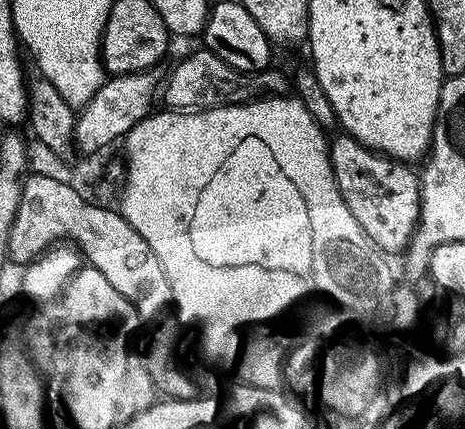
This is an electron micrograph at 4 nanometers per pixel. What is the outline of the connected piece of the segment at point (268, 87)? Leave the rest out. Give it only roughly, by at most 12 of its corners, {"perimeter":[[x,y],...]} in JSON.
{"perimeter":[[198,48],[163,82],[177,112],[285,96],[274,68],[236,70]]}

